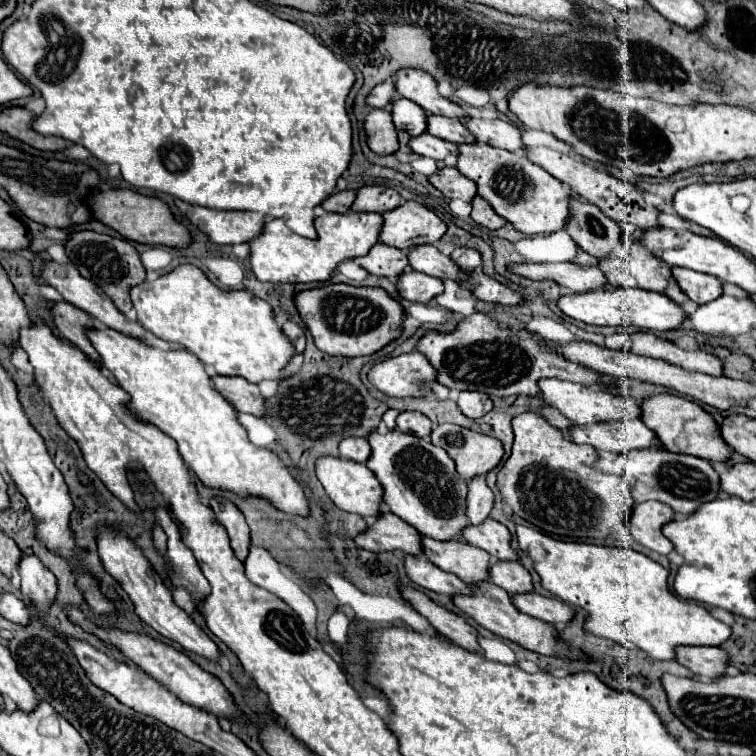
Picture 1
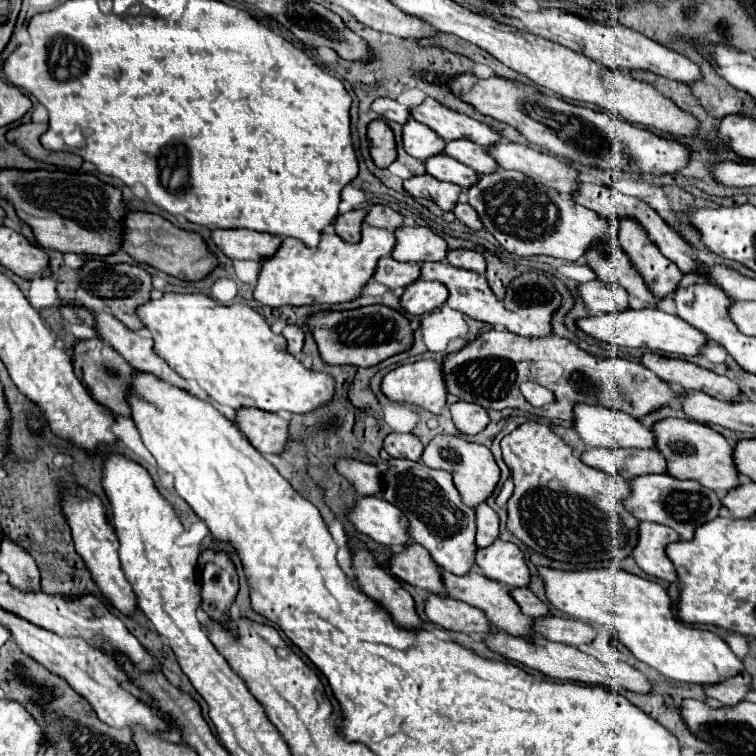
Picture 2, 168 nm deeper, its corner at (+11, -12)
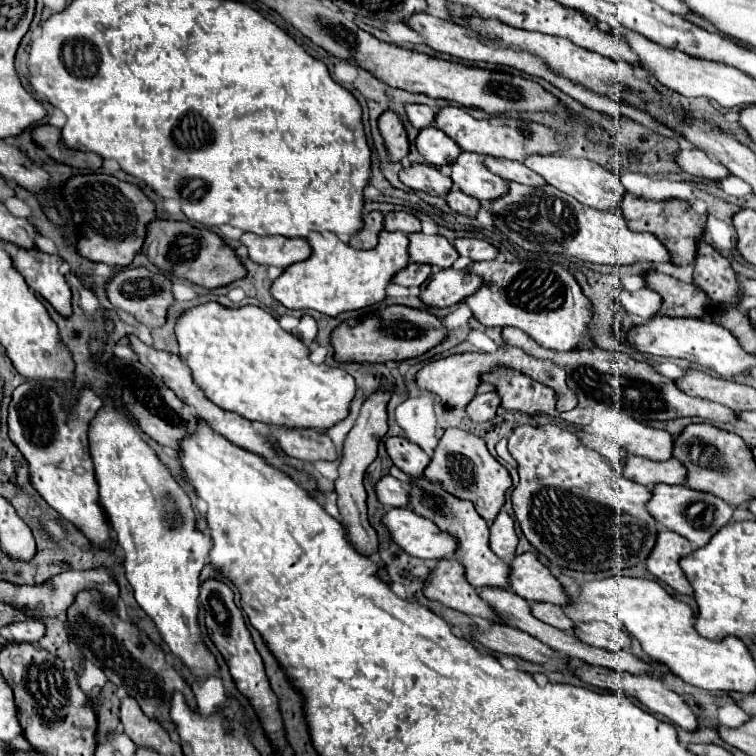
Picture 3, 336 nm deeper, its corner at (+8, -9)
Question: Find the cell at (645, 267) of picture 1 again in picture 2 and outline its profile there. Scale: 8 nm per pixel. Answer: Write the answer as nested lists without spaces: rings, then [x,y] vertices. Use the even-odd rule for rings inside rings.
[[[619,220],[619,232],[621,246],[635,268],[641,272],[647,288],[655,296],[669,296],[683,278],[677,264],[665,258],[661,250],[649,242],[649,236],[645,236],[645,230],[641,224],[637,224],[637,220]]]

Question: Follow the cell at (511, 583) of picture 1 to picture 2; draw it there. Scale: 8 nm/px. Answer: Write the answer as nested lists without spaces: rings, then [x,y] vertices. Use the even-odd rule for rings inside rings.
[[[515,588],[513,592],[513,598],[515,602],[521,606],[523,614],[529,616],[529,618],[541,618],[541,616],[547,616],[549,614],[549,608],[545,602],[541,602],[529,588]]]

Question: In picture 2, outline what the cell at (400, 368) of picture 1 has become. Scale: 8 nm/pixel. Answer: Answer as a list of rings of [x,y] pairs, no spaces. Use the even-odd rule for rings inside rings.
[[[419,360],[399,366],[383,378],[381,388],[393,402],[417,404],[433,414],[441,414],[447,408],[441,364],[437,360]]]

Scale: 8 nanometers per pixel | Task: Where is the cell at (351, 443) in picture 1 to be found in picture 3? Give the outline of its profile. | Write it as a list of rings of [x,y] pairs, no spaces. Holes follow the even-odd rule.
[[[384,475],[374,485],[376,497],[386,507],[404,507],[408,505],[408,491],[406,487],[392,475]]]

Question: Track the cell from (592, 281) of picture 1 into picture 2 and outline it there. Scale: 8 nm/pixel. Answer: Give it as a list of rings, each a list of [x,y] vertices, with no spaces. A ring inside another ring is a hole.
[[[593,280],[587,284],[579,284],[579,294],[591,314],[623,312],[625,308],[629,308],[627,290],[619,284]]]

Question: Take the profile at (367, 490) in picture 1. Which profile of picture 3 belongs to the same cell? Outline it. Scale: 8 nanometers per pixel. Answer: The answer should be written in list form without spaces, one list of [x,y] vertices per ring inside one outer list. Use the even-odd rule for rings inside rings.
[[[408,507],[388,509],[382,517],[392,541],[408,555],[420,559],[454,557],[456,539],[432,525],[432,521],[416,515]]]

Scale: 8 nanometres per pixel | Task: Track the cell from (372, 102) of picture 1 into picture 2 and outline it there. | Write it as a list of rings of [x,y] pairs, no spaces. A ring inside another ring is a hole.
[[[379,98],[373,102],[373,110],[383,118],[383,120],[393,120],[397,124],[405,124],[411,118],[411,108],[401,106],[399,102],[391,98]]]

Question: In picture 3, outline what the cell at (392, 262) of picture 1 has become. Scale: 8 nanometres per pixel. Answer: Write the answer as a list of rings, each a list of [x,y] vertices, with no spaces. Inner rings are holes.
[[[408,263],[404,269],[400,269],[394,275],[394,283],[402,285],[402,287],[412,287],[412,285],[422,285],[430,275],[430,265],[422,265],[422,263]]]

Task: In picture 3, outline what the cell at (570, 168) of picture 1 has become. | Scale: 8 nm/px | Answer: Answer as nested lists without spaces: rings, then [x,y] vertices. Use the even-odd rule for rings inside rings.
[[[698,241],[696,247],[694,283],[708,295],[712,305],[736,303],[738,279],[730,261],[704,241]]]

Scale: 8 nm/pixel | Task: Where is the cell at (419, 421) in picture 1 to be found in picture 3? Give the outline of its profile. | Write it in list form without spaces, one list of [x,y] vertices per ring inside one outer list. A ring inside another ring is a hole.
[[[386,437],[384,445],[392,463],[400,467],[406,475],[422,475],[426,465],[430,463],[430,457],[424,453],[424,449],[404,437]]]

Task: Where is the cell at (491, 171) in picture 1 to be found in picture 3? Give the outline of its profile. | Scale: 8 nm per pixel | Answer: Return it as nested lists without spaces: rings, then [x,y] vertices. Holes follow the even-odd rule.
[[[508,181],[508,193],[490,201],[490,215],[500,233],[504,233],[524,251],[562,253],[580,261],[608,265],[632,265],[636,259],[648,259],[654,263],[670,261],[666,247],[652,233],[630,231],[622,213],[584,207],[574,197],[552,185],[528,187],[516,181]]]

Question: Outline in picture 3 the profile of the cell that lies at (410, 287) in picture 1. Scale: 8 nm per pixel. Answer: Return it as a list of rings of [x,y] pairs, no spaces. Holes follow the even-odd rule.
[[[450,267],[428,277],[428,281],[420,287],[420,299],[428,307],[450,307],[472,295],[480,285],[480,277]]]

